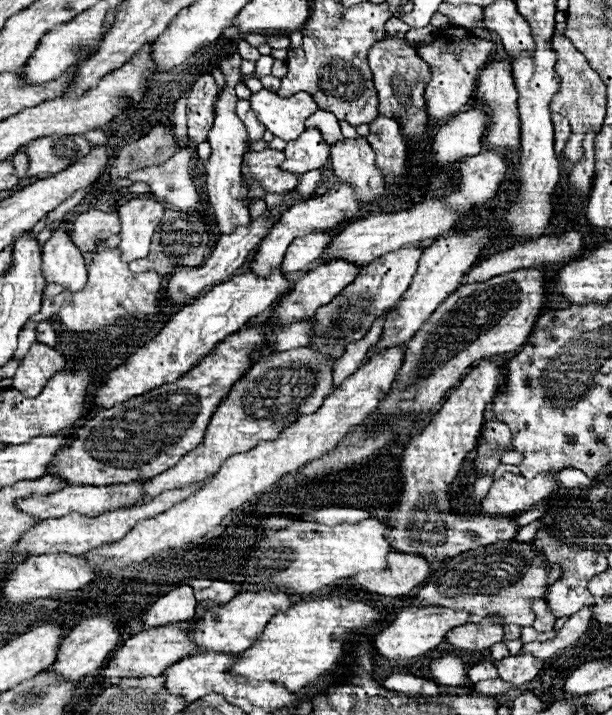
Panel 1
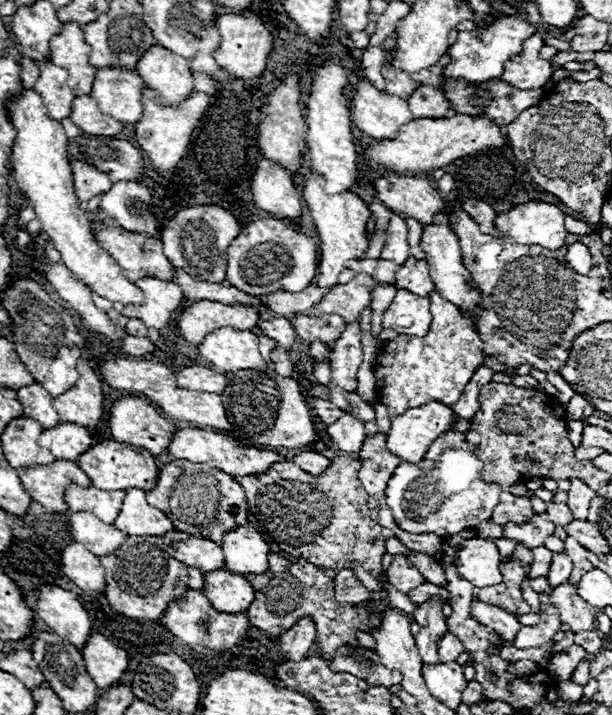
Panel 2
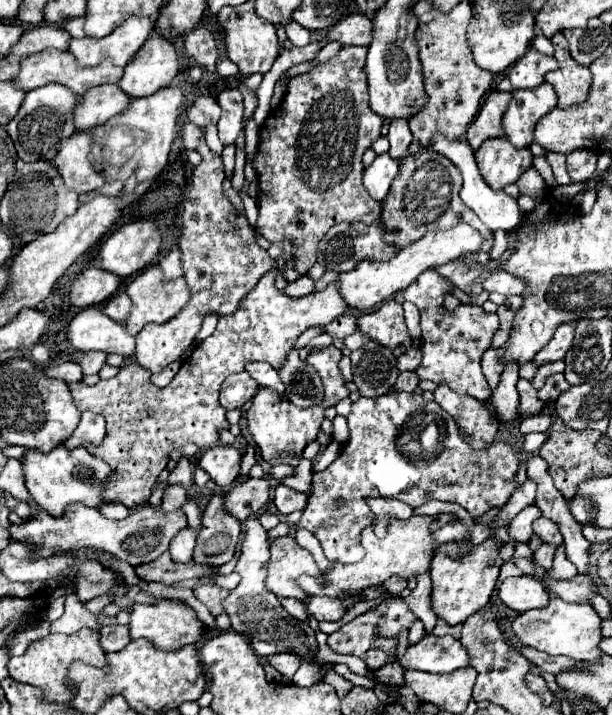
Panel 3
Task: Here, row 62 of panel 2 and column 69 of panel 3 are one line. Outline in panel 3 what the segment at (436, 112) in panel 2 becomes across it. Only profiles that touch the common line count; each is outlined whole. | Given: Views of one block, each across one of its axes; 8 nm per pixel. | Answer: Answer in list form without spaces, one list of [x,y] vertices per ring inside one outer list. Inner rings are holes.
[[[82,412],[82,418],[78,422],[78,428],[72,432],[70,438],[66,438],[64,446],[68,448],[76,448],[76,446],[82,446],[82,444],[96,444],[104,438],[104,418],[100,414],[94,414],[94,412]]]

